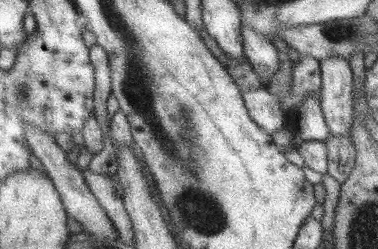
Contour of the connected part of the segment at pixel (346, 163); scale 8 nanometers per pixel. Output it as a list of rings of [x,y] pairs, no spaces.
[[[335,135],[327,139],[327,173],[340,184],[350,175],[356,159],[353,140],[347,135]]]

